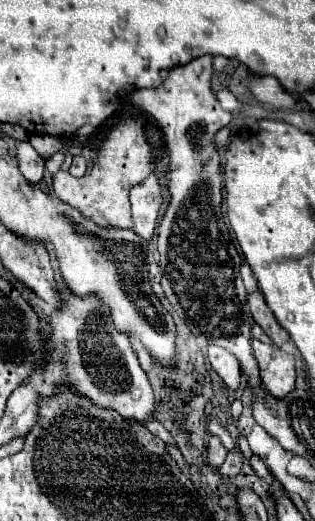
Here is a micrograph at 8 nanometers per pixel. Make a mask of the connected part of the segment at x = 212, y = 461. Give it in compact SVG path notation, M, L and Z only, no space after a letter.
M210 437L208 447L206 447L206 461L208 461L208 465L220 467L220 465L224 463L224 459L226 459L226 449L224 449L224 445L220 443L218 437Z

